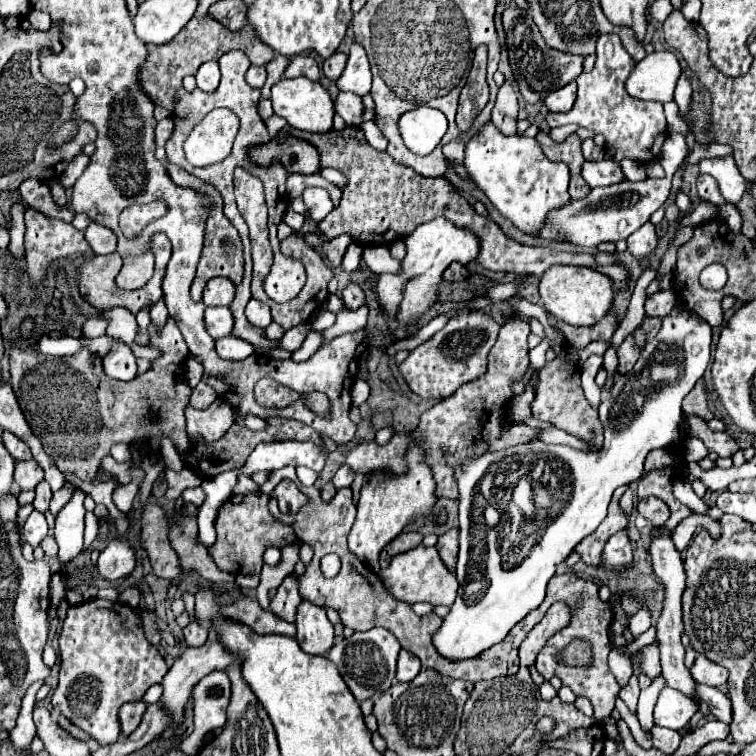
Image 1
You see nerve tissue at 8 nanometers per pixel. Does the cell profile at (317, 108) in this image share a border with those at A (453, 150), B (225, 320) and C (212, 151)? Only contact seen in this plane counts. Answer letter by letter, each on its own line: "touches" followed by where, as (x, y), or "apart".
A: apart
B: apart
C: apart

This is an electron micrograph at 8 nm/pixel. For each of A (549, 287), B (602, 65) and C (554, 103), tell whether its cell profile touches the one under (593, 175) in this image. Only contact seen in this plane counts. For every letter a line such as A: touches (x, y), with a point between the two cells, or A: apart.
A: apart
B: touches (613, 162)
C: apart

